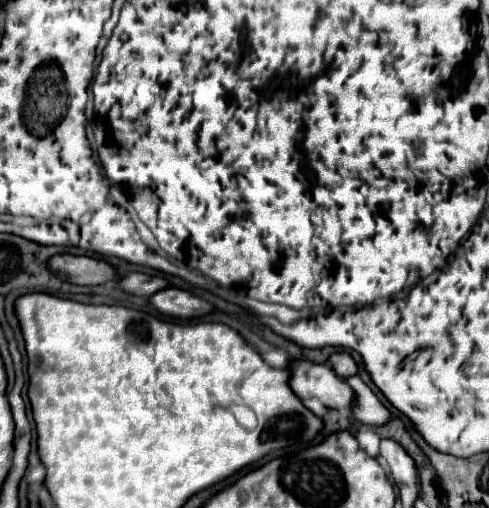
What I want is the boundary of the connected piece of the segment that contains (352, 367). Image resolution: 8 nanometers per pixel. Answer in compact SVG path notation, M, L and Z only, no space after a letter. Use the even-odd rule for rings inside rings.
M334 353L330 357L330 361L332 361L332 367L334 367L334 373L344 377L344 379L348 379L348 377L358 373L358 365L348 353Z

